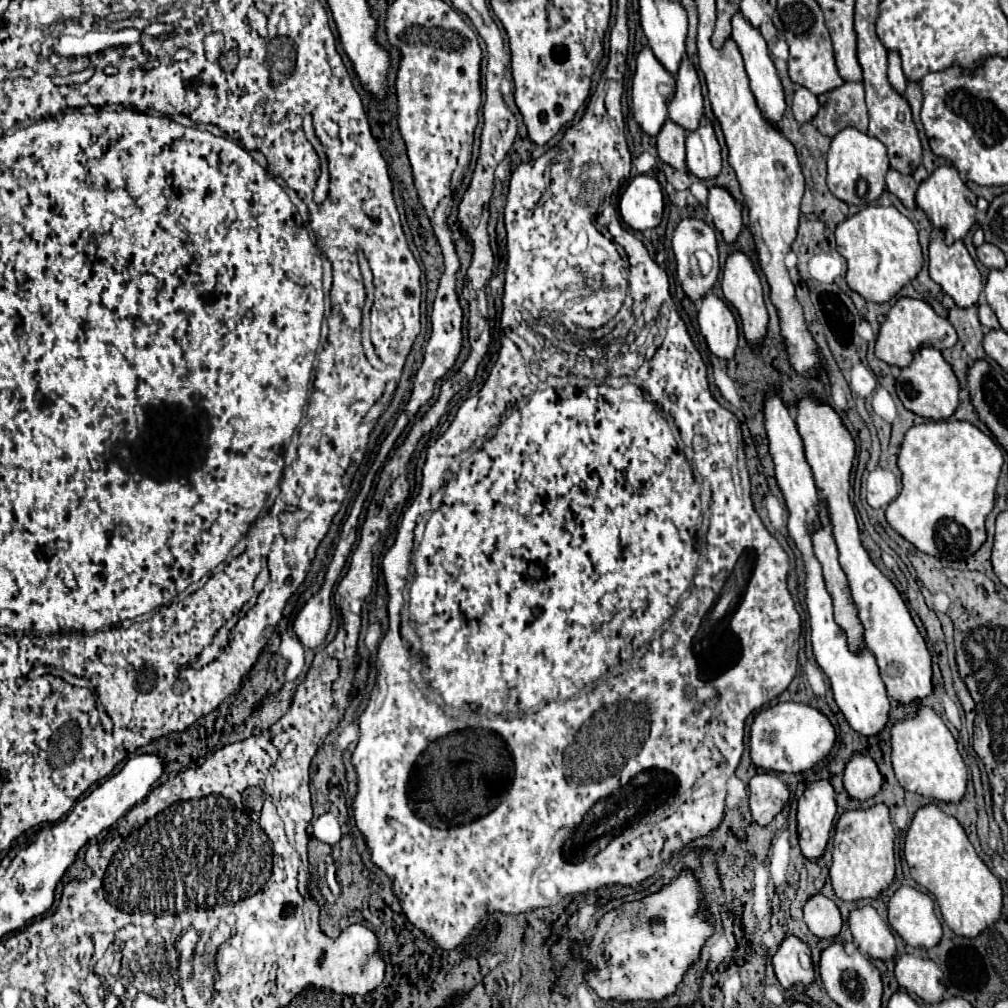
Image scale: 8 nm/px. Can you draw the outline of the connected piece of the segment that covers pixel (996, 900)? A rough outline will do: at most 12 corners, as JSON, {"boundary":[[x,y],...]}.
{"boundary":[[919,807],[903,849],[945,923],[977,937],[1001,917],[999,879],[961,823]]}

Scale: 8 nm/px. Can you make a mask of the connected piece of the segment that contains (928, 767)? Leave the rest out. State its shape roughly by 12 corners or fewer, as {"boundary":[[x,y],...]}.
{"boundary":[[931,707],[891,727],[907,791],[957,803],[967,767]]}

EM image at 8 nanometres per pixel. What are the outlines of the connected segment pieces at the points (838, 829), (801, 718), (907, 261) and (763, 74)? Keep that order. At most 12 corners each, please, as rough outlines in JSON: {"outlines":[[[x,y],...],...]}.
{"outlines":[[[885,803],[845,811],[829,877],[843,901],[895,879]],[[803,703],[753,717],[751,761],[801,773],[835,745],[829,719]],[[893,205],[837,225],[849,289],[887,303],[923,265]],[[741,13],[733,41],[767,123],[785,111],[783,87],[759,29]]]}

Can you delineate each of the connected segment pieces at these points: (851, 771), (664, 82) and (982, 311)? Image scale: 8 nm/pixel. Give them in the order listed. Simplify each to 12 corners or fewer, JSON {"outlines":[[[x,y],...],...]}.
{"outlines":[[[853,753],[843,785],[853,799],[865,801],[881,791],[877,763]],[[651,49],[633,77],[633,117],[649,137],[667,121],[675,77]],[[985,301],[979,303],[983,329],[999,329],[995,313]]]}

